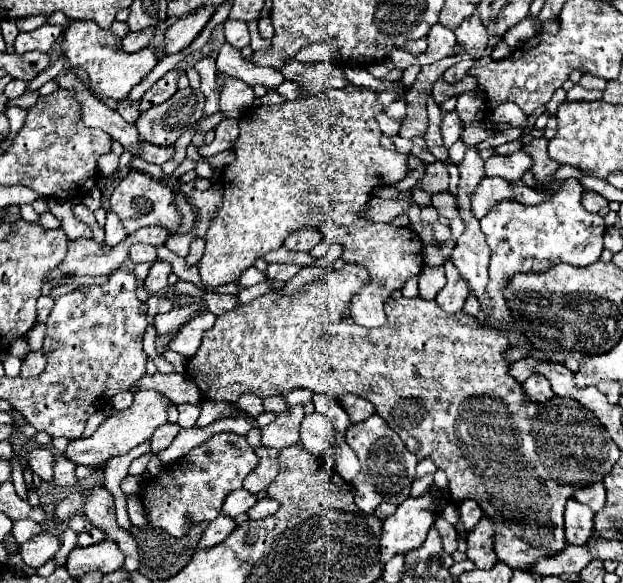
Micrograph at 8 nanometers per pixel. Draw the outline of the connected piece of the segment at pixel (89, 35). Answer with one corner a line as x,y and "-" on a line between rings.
75,21
65,29
61,49
67,57
67,65
81,67
91,79
91,87
97,95
111,97
115,101
129,97
131,89
143,81
147,73
157,65
155,47
145,47
137,53
127,53
121,49
121,37
115,37
111,31
101,29
95,21

